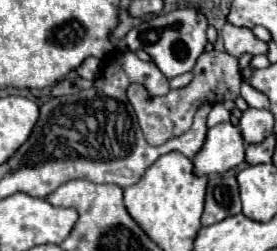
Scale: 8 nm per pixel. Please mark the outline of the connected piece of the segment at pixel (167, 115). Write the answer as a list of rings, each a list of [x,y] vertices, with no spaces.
[[[203,51],[203,55],[199,55],[193,67],[193,81],[187,87],[171,89],[163,97],[153,97],[145,89],[145,85],[131,83],[127,87],[127,99],[131,101],[139,117],[139,125],[145,133],[145,139],[151,145],[161,145],[171,137],[183,135],[191,127],[193,115],[203,103],[215,105],[223,101],[235,101],[239,97],[239,85],[241,85],[241,75],[239,75],[239,63],[235,57],[227,55],[225,51],[209,51],[209,53]]]

